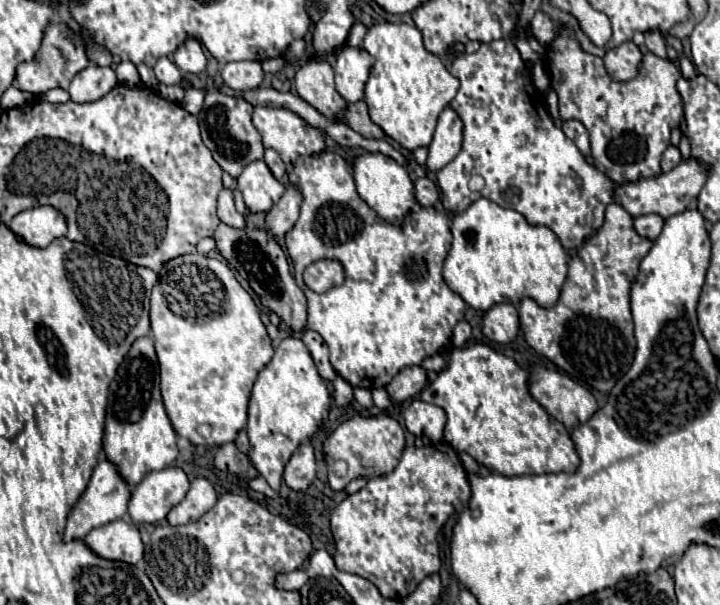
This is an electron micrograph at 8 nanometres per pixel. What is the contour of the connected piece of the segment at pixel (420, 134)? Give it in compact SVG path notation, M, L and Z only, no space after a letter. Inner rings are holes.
M377 23L367 31L361 49L375 59L365 85L371 121L407 151L429 147L437 117L457 95L459 79L423 47L423 35L415 25Z

